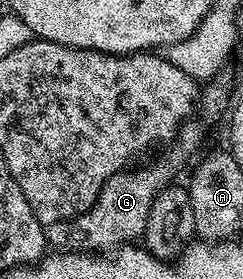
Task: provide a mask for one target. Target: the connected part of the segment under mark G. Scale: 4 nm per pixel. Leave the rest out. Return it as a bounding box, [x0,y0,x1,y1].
[46,122,203,254]

